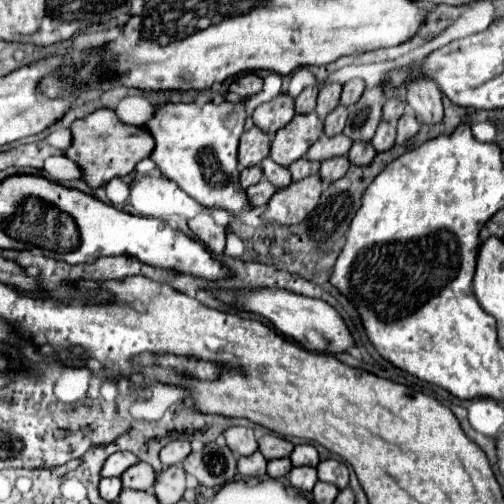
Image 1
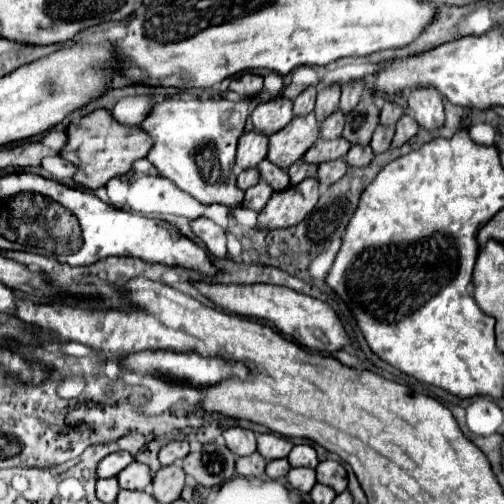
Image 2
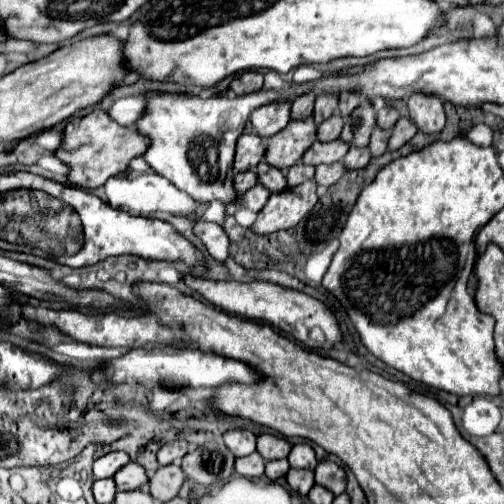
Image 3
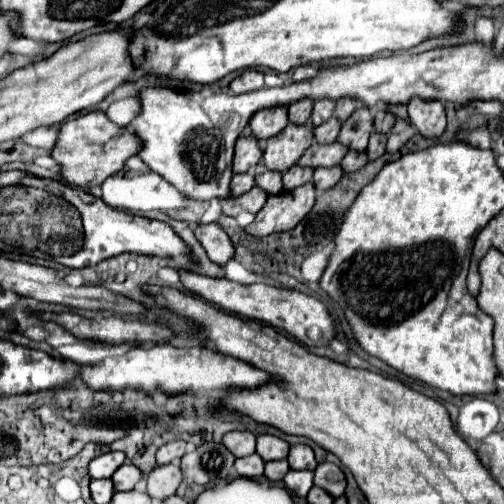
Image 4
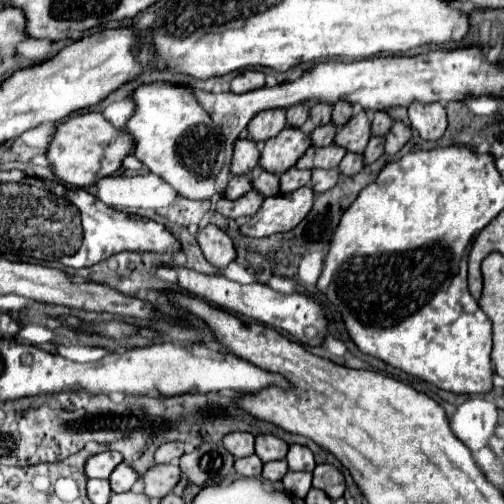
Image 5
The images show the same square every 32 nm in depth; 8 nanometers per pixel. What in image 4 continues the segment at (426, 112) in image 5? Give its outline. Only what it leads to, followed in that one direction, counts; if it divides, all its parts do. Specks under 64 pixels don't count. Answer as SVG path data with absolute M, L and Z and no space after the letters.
M416 100L408 102L410 122L418 128L418 132L426 138L436 138L446 128L446 112L442 102L438 100Z

